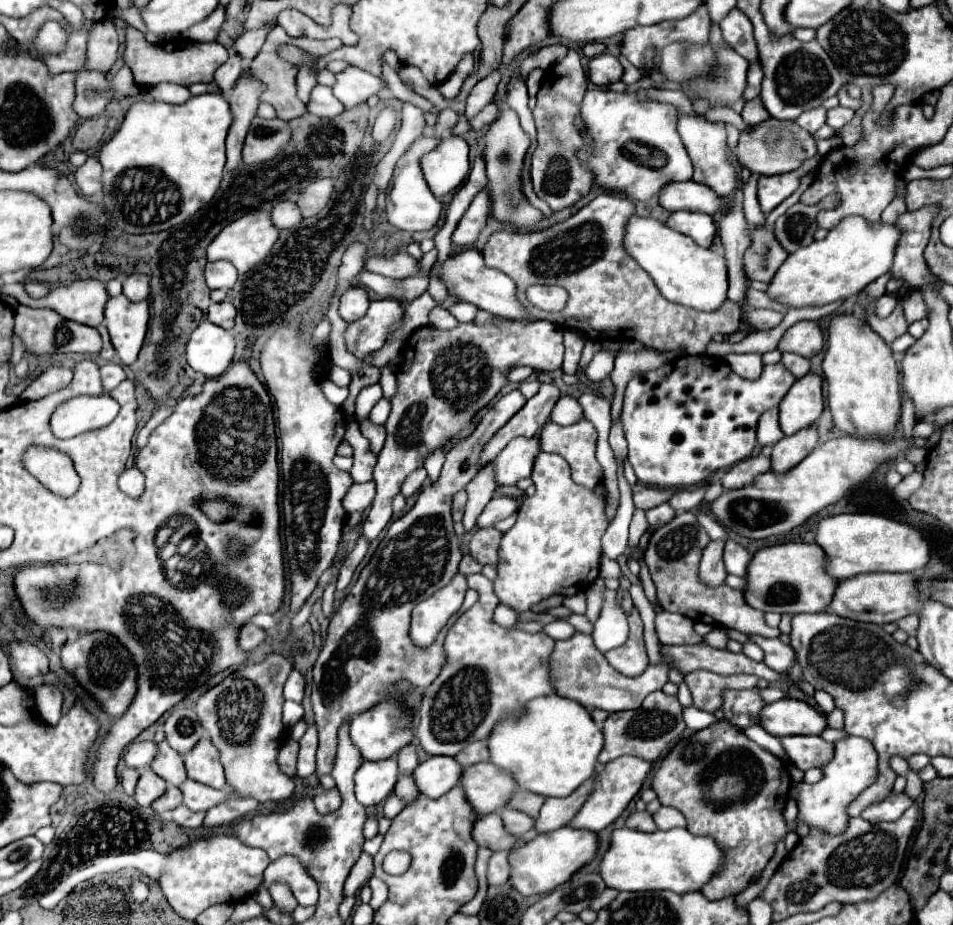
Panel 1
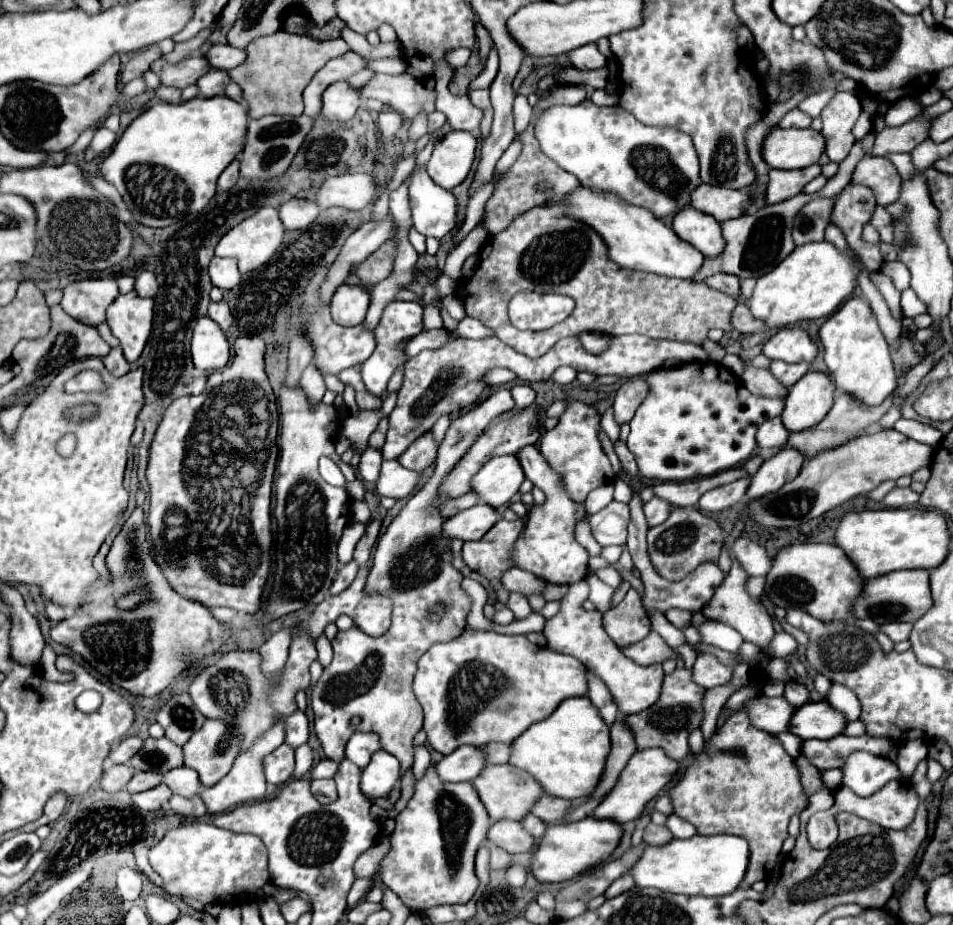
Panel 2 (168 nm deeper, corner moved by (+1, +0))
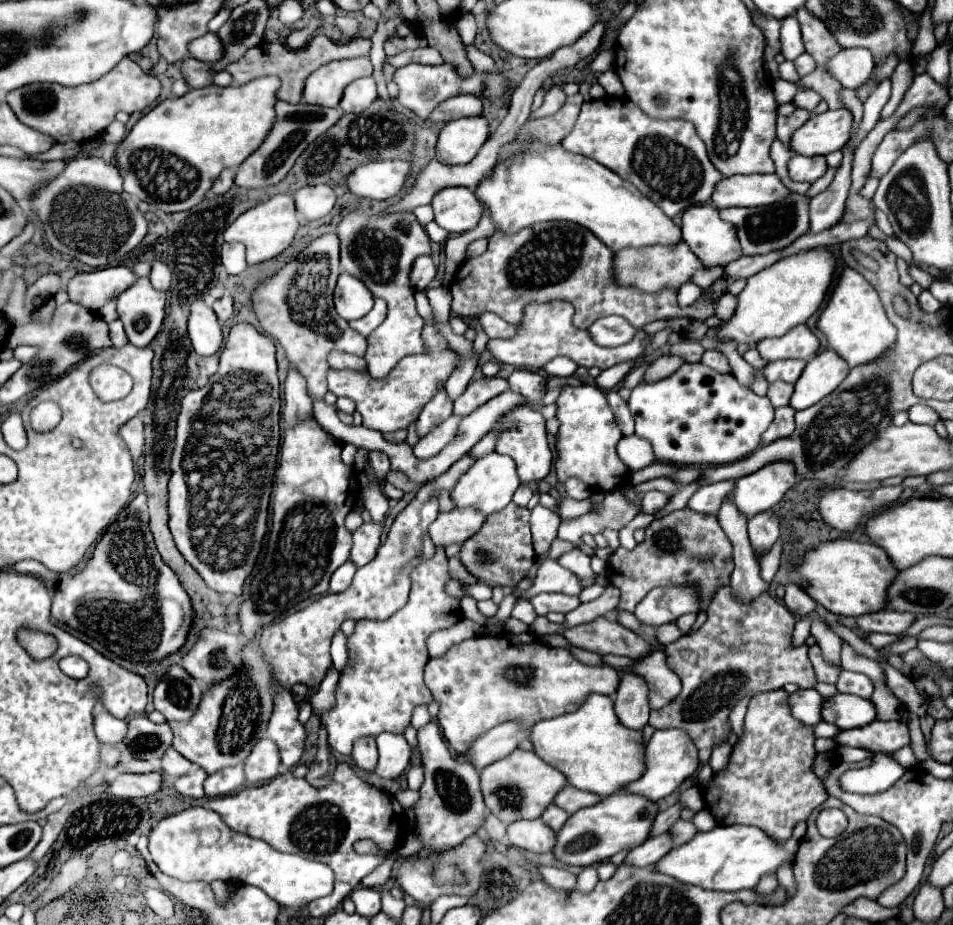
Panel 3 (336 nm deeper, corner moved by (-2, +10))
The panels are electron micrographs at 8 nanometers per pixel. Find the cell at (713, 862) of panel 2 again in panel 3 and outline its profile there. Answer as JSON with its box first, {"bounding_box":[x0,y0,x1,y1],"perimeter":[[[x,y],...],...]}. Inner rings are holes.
{"bounding_box":[657,826,797,890],"perimeter":[[[715,826],[709,832],[697,832],[689,842],[685,842],[683,846],[675,846],[671,848],[657,864],[657,872],[667,874],[683,884],[693,884],[705,890],[741,890],[741,888],[755,888],[759,878],[767,872],[777,872],[777,868],[783,862],[793,862],[795,854],[797,854],[797,840],[790,838],[785,844],[777,844],[773,840],[769,840],[765,836],[765,832],[761,832],[759,828],[753,826]]]}

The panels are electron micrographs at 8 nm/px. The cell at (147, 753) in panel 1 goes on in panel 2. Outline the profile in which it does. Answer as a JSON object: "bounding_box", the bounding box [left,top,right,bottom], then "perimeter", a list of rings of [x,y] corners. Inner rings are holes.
{"bounding_box":[108,736,142,764],"perimeter":[[[128,736],[124,740],[120,740],[108,754],[108,758],[112,760],[112,764],[124,764],[128,762],[136,752],[138,748],[142,748],[142,738],[138,736]]]}

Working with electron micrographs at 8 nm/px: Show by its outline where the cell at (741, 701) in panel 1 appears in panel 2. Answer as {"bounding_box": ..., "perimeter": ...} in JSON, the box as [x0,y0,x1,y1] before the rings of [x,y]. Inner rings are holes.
{"bounding_box":[744,696,796,734],"perimeter":[[[756,696],[746,702],[744,708],[752,720],[752,724],[760,730],[766,730],[770,734],[780,734],[788,732],[790,728],[790,718],[796,710],[786,698],[766,698],[766,696]]]}

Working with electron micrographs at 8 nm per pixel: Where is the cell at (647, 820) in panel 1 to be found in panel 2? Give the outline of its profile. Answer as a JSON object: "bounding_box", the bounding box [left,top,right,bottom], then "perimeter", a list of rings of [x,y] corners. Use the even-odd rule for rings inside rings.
{"bounding_box":[644,824,674,846],"perimeter":[[[648,824],[644,830],[644,840],[650,846],[664,846],[666,842],[670,842],[670,838],[674,838],[674,834],[666,828],[666,826],[656,826],[656,824]]]}

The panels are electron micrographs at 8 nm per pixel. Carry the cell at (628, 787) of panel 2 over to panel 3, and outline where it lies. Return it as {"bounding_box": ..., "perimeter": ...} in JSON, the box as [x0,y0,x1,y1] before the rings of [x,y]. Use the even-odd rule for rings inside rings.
{"bounding_box":[623,728,699,802],"perimeter":[[[673,728],[671,730],[655,730],[655,734],[651,736],[647,750],[645,750],[645,772],[643,772],[643,776],[625,784],[623,790],[629,794],[649,796],[651,802],[657,802],[657,800],[665,798],[667,794],[675,792],[681,786],[681,782],[697,770],[697,766],[699,766],[697,748],[685,732],[673,730]]]}

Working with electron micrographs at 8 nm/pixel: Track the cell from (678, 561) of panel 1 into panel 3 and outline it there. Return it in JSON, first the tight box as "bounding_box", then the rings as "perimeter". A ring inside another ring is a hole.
{"bounding_box":[607,508,733,612],"perimeter":[[[689,508],[675,510],[659,520],[653,520],[645,530],[645,540],[635,550],[619,548],[607,562],[607,578],[621,590],[617,610],[635,612],[635,606],[655,586],[671,582],[695,582],[701,594],[701,610],[707,608],[715,590],[729,584],[733,572],[731,544],[715,514],[699,514]]]}

